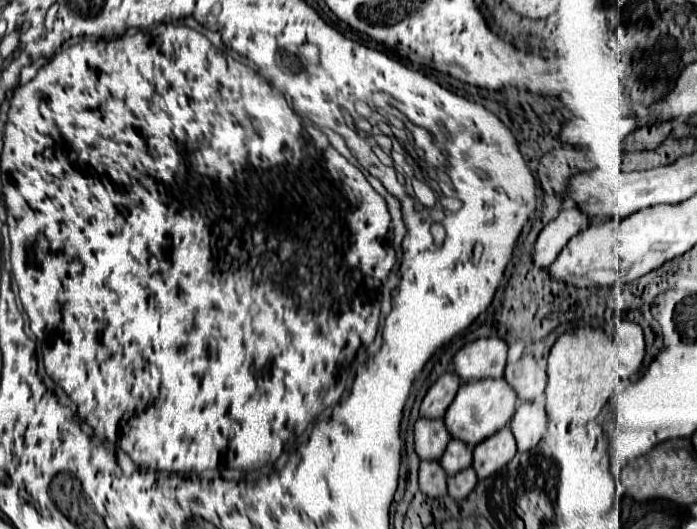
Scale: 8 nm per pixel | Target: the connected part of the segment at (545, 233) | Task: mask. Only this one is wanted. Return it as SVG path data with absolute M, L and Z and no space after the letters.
M576 207L562 209L560 215L538 233L538 237L534 241L534 249L532 249L534 265L548 267L558 257L558 253L568 243L568 239L574 237L580 229L584 229L588 225L590 223L580 209L576 209Z

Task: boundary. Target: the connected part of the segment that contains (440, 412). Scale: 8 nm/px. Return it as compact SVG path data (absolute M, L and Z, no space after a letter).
M442 373L436 379L436 383L426 391L420 403L420 417L426 417L426 419L444 417L458 387L460 387L460 379L454 373Z

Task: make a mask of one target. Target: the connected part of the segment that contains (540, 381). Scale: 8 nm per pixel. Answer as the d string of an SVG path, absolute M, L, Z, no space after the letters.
M522 357L516 363L508 363L504 379L518 393L518 401L532 401L534 397L544 393L546 387L544 369L530 357Z

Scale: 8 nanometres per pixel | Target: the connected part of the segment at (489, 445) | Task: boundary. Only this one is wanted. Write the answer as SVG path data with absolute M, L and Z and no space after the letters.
M500 429L486 441L478 443L472 453L472 469L476 471L478 479L484 479L498 469L502 469L514 455L516 455L516 441L510 429Z

